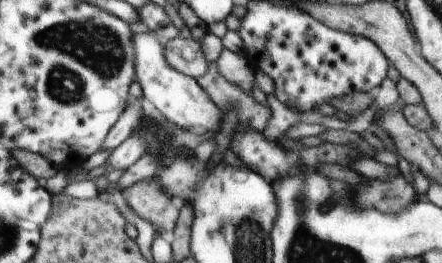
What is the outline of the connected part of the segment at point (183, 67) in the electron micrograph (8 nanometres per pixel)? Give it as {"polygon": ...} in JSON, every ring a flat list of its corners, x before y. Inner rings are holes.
{"polygon":[[180,34,165,43,167,63,192,78,201,77,209,64,200,43,193,38,184,38]]}

